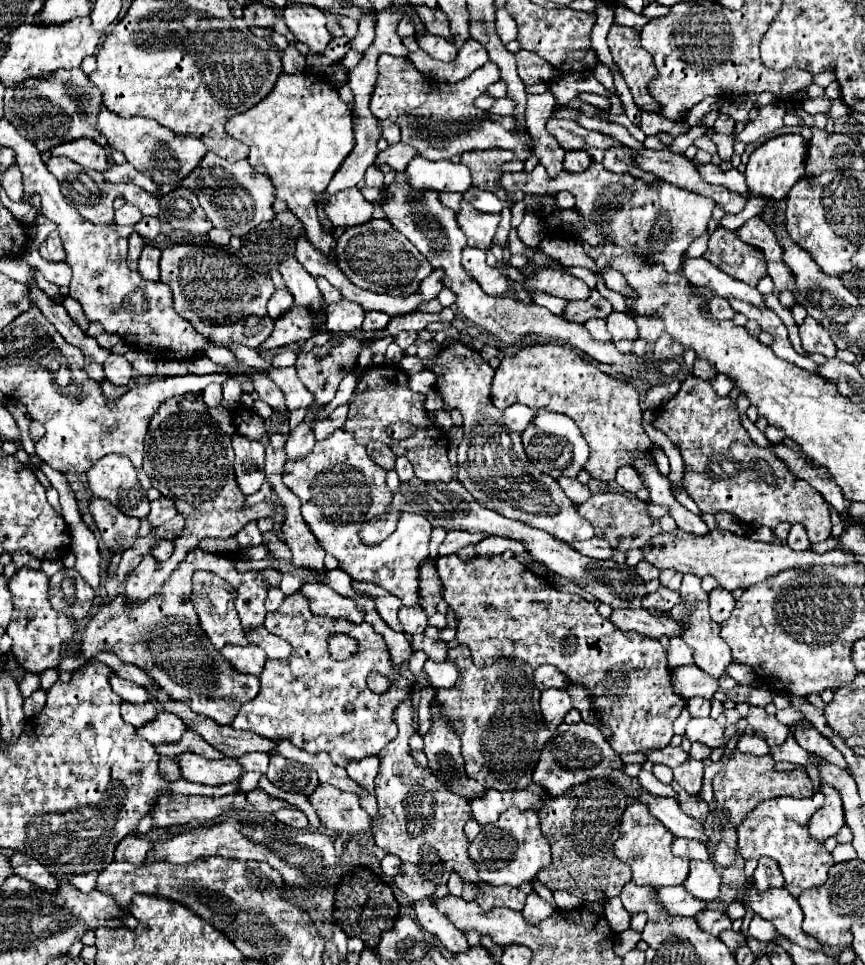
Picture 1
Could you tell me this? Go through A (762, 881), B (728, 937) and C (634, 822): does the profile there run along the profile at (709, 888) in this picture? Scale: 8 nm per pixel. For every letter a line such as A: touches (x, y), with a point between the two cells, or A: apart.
A: apart
B: apart
C: touches (688, 872)

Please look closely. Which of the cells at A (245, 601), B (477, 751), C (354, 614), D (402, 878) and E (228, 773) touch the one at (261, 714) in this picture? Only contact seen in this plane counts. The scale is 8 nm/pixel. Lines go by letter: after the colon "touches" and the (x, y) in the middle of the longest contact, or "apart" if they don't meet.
A: touches (248, 700)
B: apart
C: touches (325, 615)
D: touches (396, 725)
E: apart

